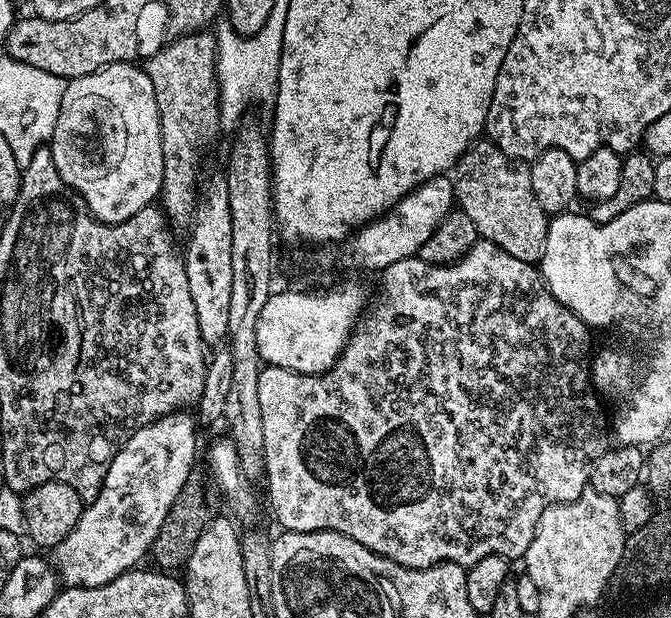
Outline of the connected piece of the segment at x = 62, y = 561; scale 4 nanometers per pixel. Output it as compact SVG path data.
M169 412L153 424L139 428L114 454L100 492L87 501L74 530L51 549L50 560L61 585L106 586L106 582L132 571L143 556L145 559L149 555L162 522L166 522L166 514L170 514L170 506L174 506L174 498L178 498L178 490L186 486L194 472L197 421L186 413Z

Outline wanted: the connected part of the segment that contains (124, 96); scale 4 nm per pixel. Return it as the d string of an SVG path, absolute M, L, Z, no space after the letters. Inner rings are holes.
M132 62L111 64L105 68L100 68L94 74L86 74L79 76L77 80L67 81L62 94L62 106L58 110L58 122L54 126L54 134L50 141L54 166L58 166L58 174L62 174L64 181L82 197L93 216L102 224L121 224L130 218L134 218L134 214L138 214L138 210L142 210L147 204L153 203L159 197L162 178L164 177L160 115L158 114L158 102L154 98L154 86L150 82L147 71L143 67L135 68L136 66Z

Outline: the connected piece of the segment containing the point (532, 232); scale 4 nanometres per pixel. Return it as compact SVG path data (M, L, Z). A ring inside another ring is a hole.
M481 138L465 150L463 158L457 162L454 187L459 211L474 222L480 239L490 241L527 264L539 262L546 246L550 216L538 206L538 198L534 198L527 167L509 160L491 140Z

